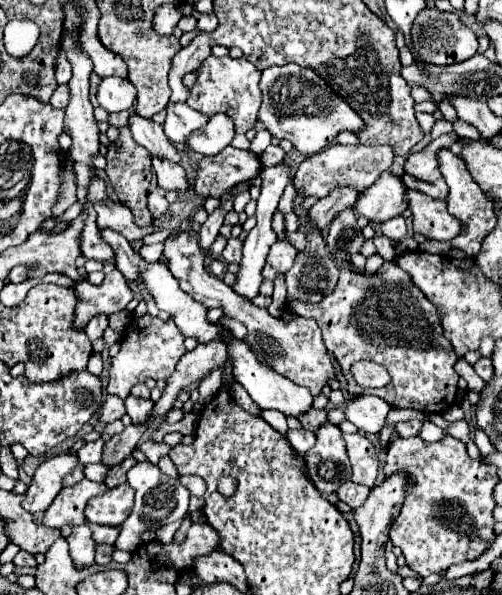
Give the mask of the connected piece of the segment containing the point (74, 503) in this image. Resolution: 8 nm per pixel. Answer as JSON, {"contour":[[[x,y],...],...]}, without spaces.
{"contour":[[[82,480],[76,486],[70,488],[62,488],[62,492],[54,498],[54,502],[50,504],[50,508],[44,512],[44,526],[50,528],[62,528],[62,526],[78,526],[84,524],[84,508],[86,502],[92,496],[104,494],[108,488],[104,484],[92,482],[92,480]]]}

